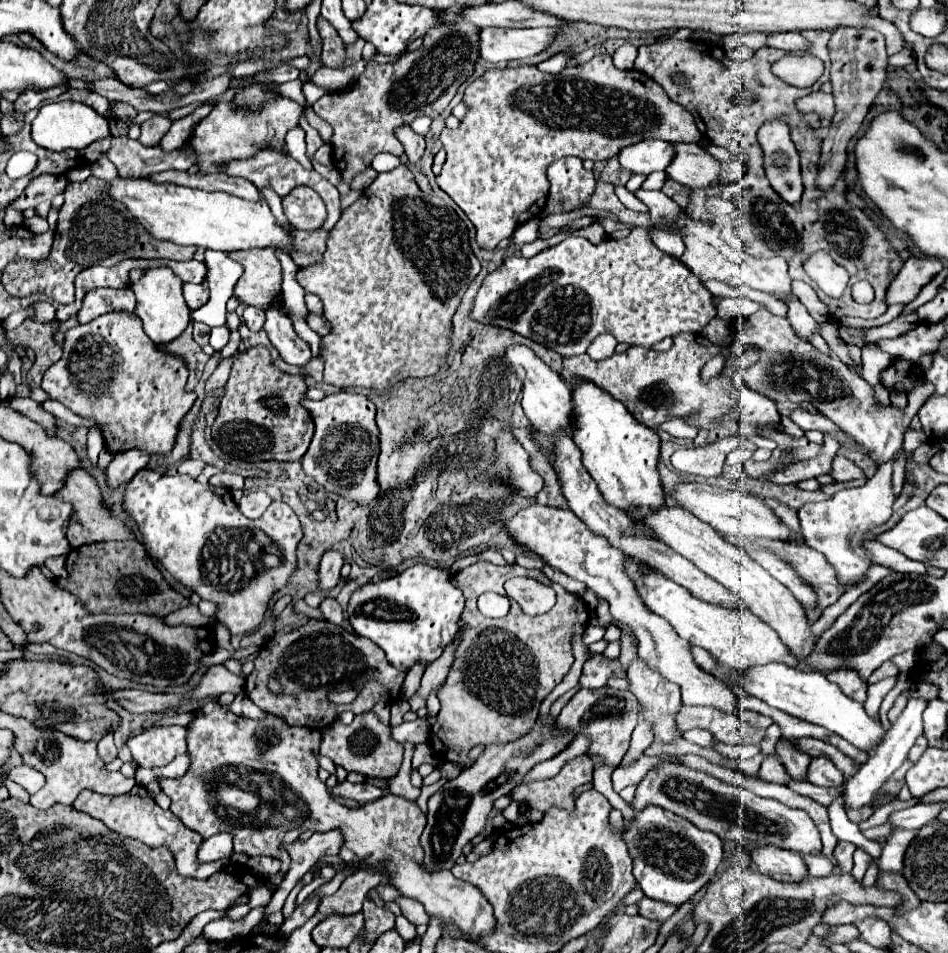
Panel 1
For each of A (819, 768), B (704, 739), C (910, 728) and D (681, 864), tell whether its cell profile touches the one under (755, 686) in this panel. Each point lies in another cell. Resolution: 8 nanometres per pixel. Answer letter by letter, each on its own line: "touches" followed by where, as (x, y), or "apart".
A: apart
B: apart
C: touches (880, 743)
D: apart

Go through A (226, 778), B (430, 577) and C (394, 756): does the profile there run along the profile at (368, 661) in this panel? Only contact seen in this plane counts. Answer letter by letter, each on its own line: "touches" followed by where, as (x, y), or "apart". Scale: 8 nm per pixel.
A: touches (302, 726)
B: touches (382, 649)
C: touches (364, 711)

